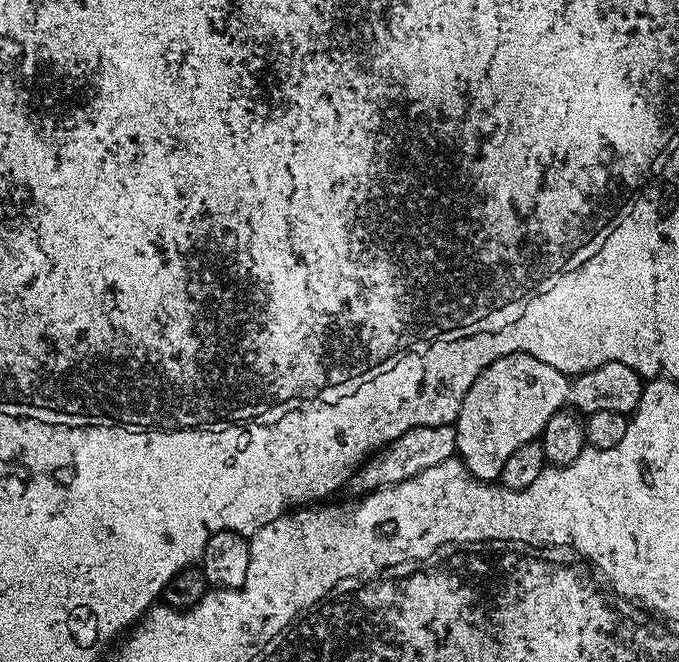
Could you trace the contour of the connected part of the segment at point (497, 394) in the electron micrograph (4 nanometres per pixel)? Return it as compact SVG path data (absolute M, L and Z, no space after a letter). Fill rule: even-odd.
M523 350L496 357L475 379L455 421L457 453L468 472L478 480L499 479L511 454L526 442L539 439L546 422L558 409L570 407L585 415L611 410L630 416L644 393L640 373L625 363L604 363L602 367L570 377Z

